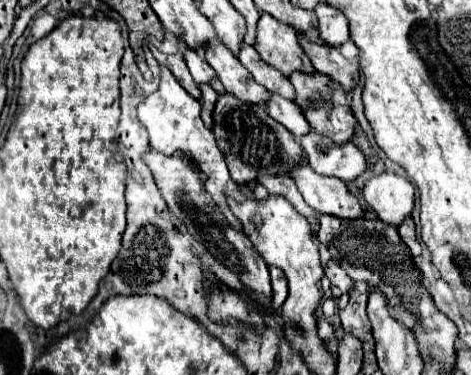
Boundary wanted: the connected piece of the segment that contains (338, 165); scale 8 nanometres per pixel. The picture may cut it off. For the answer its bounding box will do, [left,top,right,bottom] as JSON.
[299,130,367,182]

